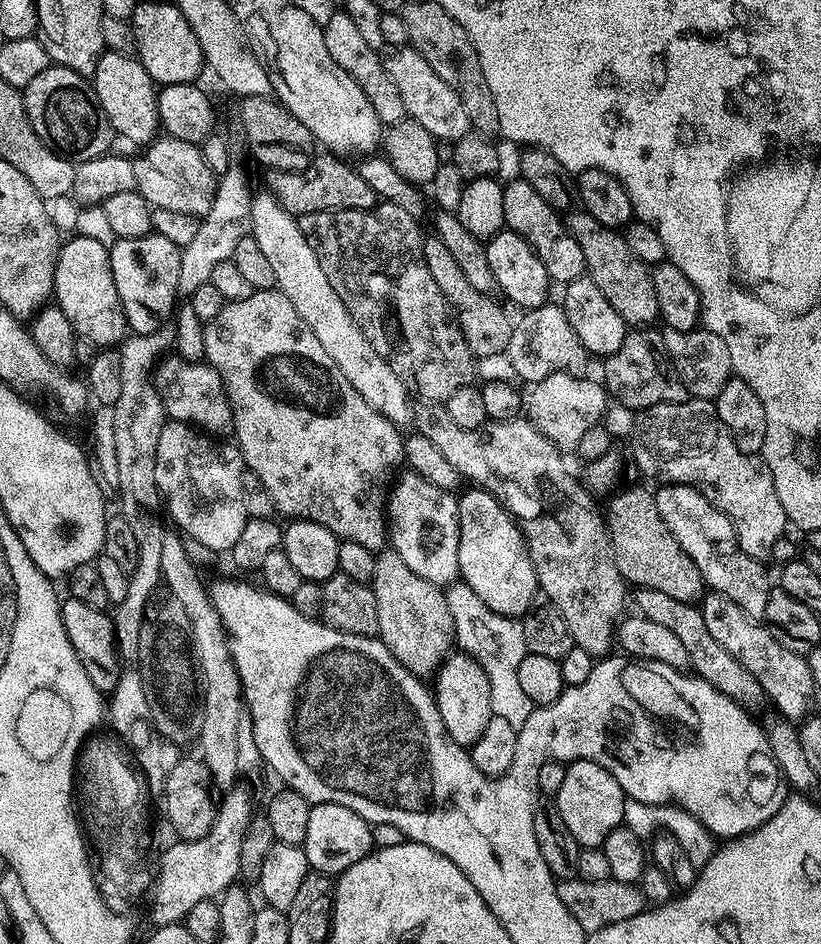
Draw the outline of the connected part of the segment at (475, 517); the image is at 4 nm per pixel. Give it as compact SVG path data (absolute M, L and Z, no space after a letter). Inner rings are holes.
M472 486L469 489L458 500L459 579L478 594L489 613L523 618L528 607L537 599L538 585L536 568L532 565L519 523L483 488Z

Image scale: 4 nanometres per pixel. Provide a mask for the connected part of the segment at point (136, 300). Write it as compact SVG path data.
M155 234L117 240L111 245L110 270L114 274L114 286L118 286L118 298L122 298L126 322L135 335L150 334L169 323L178 304L176 287L180 249L174 242L170 242L170 238Z

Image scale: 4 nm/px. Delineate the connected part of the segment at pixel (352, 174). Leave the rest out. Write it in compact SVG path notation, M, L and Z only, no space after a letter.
M317 154L300 172L269 171L267 191L291 216L297 218L322 210L366 210L375 208L378 198L362 174L347 159L336 154Z

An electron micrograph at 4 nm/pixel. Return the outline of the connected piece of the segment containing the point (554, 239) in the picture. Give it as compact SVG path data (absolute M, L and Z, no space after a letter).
M523 178L515 179L504 184L502 214L505 229L518 234L531 246L534 254L538 254L542 266L546 266L549 281L556 283L557 280L557 285L563 286L585 275L582 249L578 247L578 242L574 242L574 234L568 232L568 225L562 219L561 213L550 207L546 198L542 198L542 194L538 194L538 190L530 186L530 182Z

